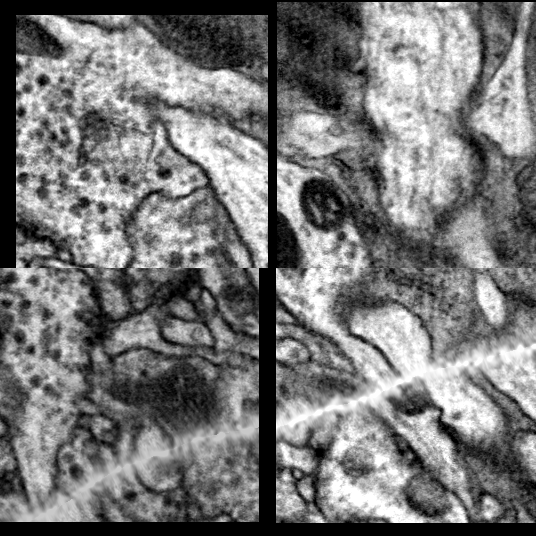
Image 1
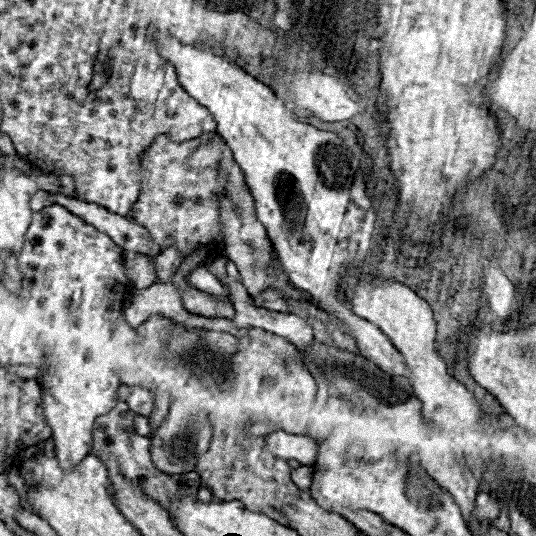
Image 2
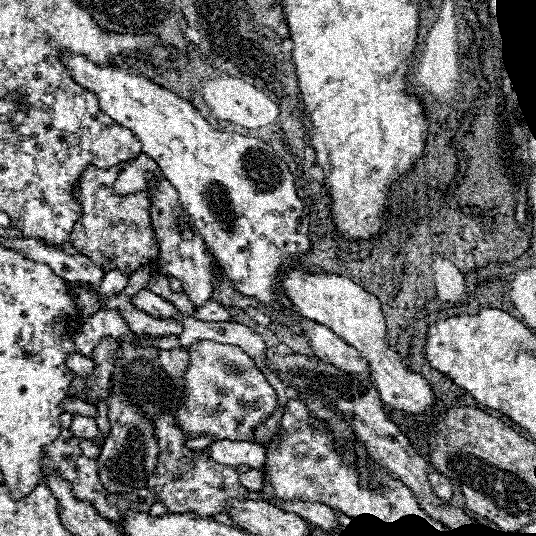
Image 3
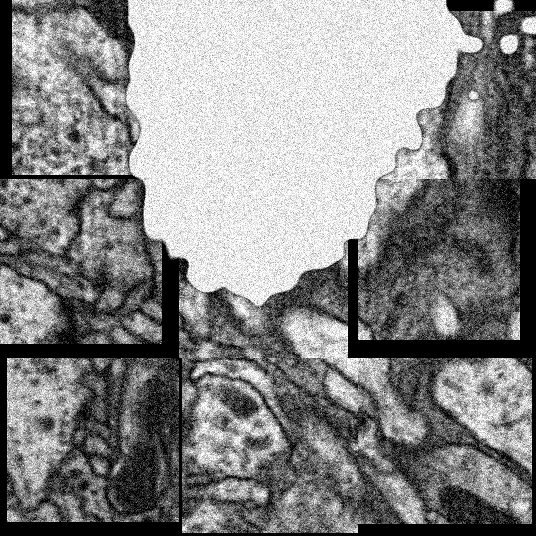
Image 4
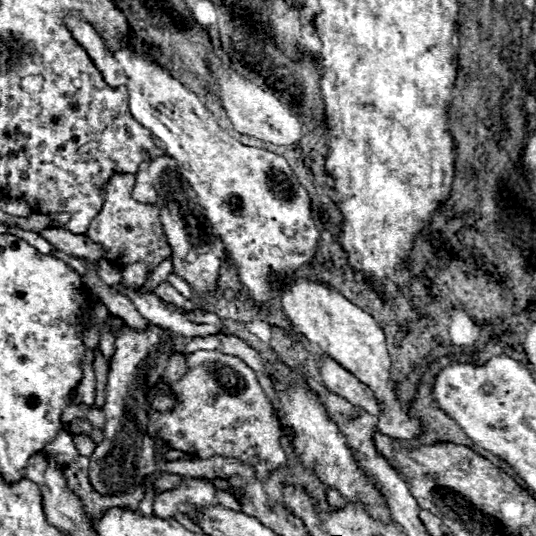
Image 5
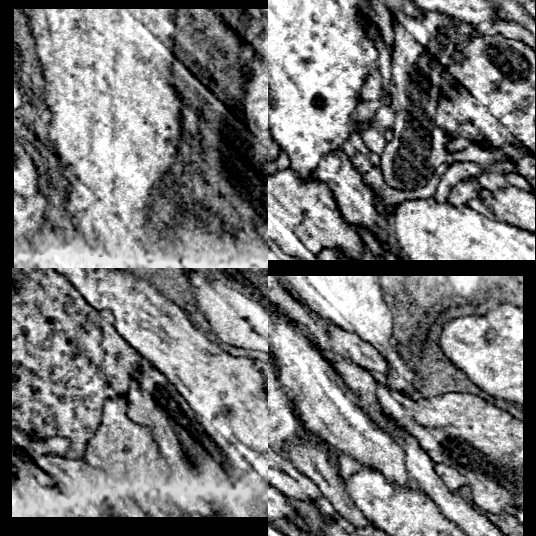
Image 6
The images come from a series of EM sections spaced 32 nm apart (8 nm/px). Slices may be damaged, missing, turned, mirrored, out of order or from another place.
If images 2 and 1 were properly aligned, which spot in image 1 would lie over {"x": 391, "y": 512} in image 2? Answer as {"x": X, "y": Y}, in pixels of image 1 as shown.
{"x": 397, "y": 517}

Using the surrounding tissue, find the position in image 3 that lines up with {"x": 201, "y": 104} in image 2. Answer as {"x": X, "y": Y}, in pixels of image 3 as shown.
{"x": 125, "y": 126}

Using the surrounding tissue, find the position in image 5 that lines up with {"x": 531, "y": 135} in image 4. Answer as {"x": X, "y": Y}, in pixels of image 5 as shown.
{"x": 535, "y": 116}

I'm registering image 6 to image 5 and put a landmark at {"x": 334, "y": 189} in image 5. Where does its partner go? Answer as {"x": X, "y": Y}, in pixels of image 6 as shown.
{"x": 61, "y": 153}

